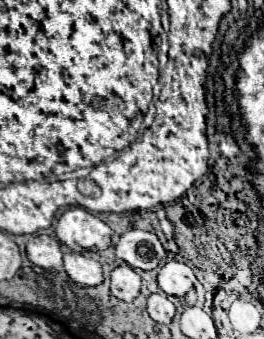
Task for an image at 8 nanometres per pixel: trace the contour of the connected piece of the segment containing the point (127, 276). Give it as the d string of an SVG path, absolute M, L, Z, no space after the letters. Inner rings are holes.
M123 264L111 272L111 294L115 298L123 302L133 302L139 296L139 288L141 288L141 278L131 266Z

